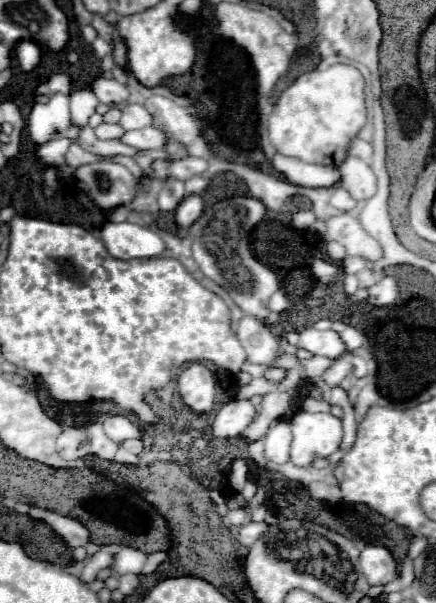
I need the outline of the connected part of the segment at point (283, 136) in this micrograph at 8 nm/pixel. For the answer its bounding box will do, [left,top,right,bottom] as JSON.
[269,64,365,166]

